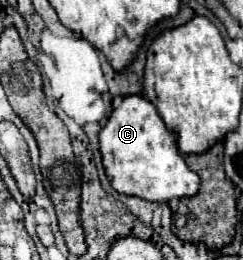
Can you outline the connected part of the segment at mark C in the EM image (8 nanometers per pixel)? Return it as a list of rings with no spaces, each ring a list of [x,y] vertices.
[[[127,96],[123,98],[123,104],[111,112],[105,128],[99,134],[99,150],[103,156],[105,174],[119,194],[137,196],[147,202],[169,202],[173,198],[195,196],[199,190],[199,176],[187,168],[183,156],[177,150],[175,136],[165,128],[155,106],[143,96]]]

